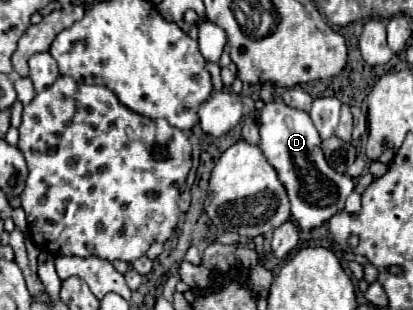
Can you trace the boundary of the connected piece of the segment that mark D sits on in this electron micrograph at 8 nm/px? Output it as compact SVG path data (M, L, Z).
M272 99L266 101L258 116L259 147L268 163L278 171L278 179L288 191L288 199L292 203L292 219L300 229L312 229L326 223L338 209L344 209L344 201L354 189L352 177L336 173L326 163L320 149L322 139L308 113L288 107L284 101Z

